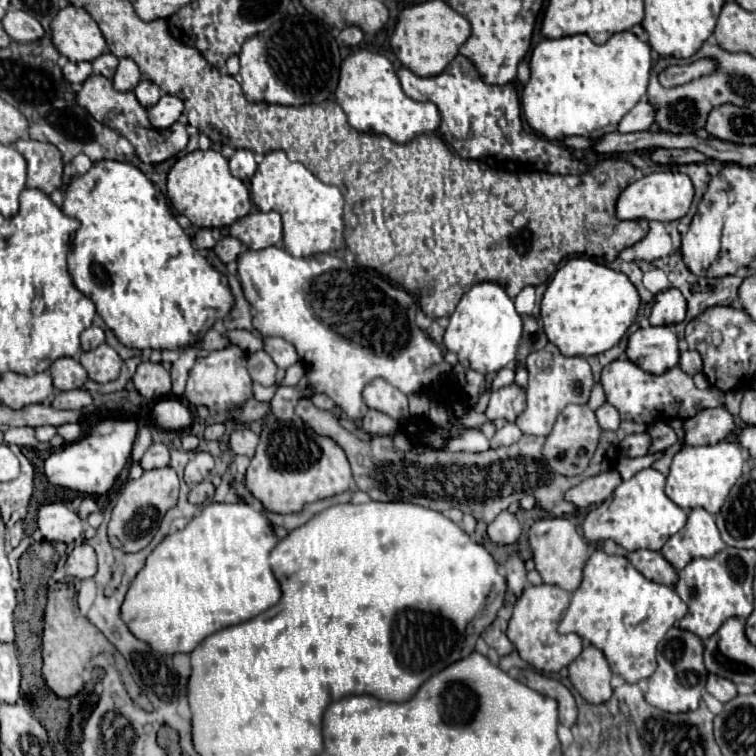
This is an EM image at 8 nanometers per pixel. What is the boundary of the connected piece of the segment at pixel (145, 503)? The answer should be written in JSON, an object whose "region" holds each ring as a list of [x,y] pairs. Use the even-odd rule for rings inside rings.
{"region":[[[171,467],[151,469],[151,471],[145,471],[139,479],[129,481],[119,493],[119,499],[113,507],[111,521],[107,527],[111,545],[117,547],[117,541],[119,541],[123,553],[137,553],[143,547],[147,547],[153,535],[157,533],[159,523],[167,513],[167,509],[171,509],[177,503],[177,495],[179,495],[179,479]],[[113,535],[117,537],[117,541],[113,541]]]}

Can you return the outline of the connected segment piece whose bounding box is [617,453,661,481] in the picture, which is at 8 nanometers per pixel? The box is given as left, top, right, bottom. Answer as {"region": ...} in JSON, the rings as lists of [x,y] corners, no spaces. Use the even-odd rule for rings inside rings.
{"region":[[[655,453],[655,455],[645,455],[645,457],[637,457],[637,459],[621,459],[619,465],[617,465],[617,471],[621,475],[623,481],[631,479],[635,473],[639,473],[641,469],[647,469],[653,465],[655,459],[659,459],[661,453]]]}

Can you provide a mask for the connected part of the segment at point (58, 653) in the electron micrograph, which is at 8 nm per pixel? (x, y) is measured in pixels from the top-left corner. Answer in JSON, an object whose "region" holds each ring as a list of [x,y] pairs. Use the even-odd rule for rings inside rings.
{"region":[[[53,583],[49,587],[49,603],[45,609],[45,631],[43,631],[43,679],[47,687],[57,697],[73,697],[75,693],[79,693],[83,685],[81,673],[85,669],[87,659],[91,659],[95,653],[111,653],[115,657],[117,669],[121,671],[129,697],[141,707],[145,707],[149,701],[143,695],[143,691],[137,687],[137,683],[131,679],[123,655],[119,655],[119,651],[105,639],[105,635],[77,611],[75,595],[77,595],[75,587],[67,583]]]}

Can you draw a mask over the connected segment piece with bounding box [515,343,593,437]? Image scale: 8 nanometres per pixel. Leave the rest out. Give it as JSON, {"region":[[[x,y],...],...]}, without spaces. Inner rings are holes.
{"region":[[[547,343],[543,349],[531,353],[525,359],[529,373],[527,383],[527,407],[515,421],[525,435],[547,435],[553,421],[569,403],[587,403],[593,387],[593,375],[587,359],[583,357],[565,357],[553,343]]]}

